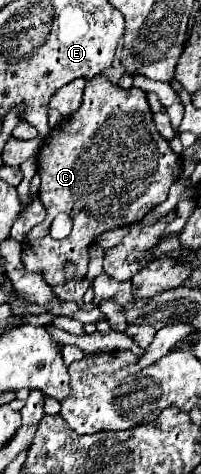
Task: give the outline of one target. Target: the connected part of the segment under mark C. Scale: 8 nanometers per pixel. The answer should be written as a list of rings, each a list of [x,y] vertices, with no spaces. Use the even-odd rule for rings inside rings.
[[[97,75],[86,82],[81,109],[57,123],[51,129],[51,137],[43,141],[37,159],[37,171],[41,177],[39,199],[47,211],[47,219],[41,225],[33,227],[23,239],[23,265],[29,273],[39,273],[43,281],[53,287],[67,283],[63,267],[69,261],[75,263],[75,279],[85,279],[89,265],[89,247],[99,241],[99,235],[117,227],[137,223],[153,207],[167,199],[171,185],[179,179],[181,157],[171,151],[169,141],[163,139],[161,133],[155,129],[153,113],[147,103],[147,93],[137,87],[119,89],[118,85],[109,82],[102,75]],[[59,213],[67,213],[73,219],[73,231],[63,241],[57,241],[49,235],[51,221]]]

